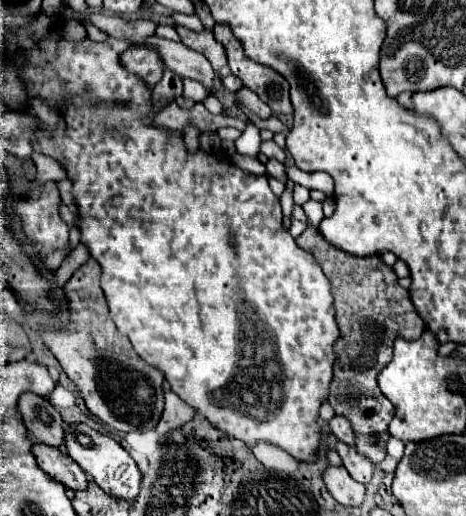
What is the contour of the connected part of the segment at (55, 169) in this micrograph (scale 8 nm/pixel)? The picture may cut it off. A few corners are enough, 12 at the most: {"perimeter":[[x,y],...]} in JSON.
{"perimeter":[[32,153],[40,181],[68,179],[56,159],[44,153]]}

